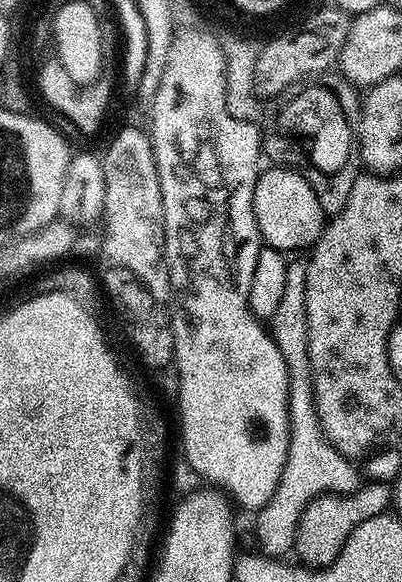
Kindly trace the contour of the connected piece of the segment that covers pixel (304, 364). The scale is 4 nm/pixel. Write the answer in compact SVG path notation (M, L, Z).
M291 260L286 267L284 295L276 311L268 319L268 332L274 338L280 355L284 355L284 367L288 367L288 459L280 475L280 483L272 499L257 512L256 541L259 552L275 559L287 556L294 548L297 525L305 507L322 494L351 493L360 485L355 462L340 455L336 447L322 433L316 411L316 395L312 387L312 363L308 359L308 311L304 307L306 290L306 261Z

